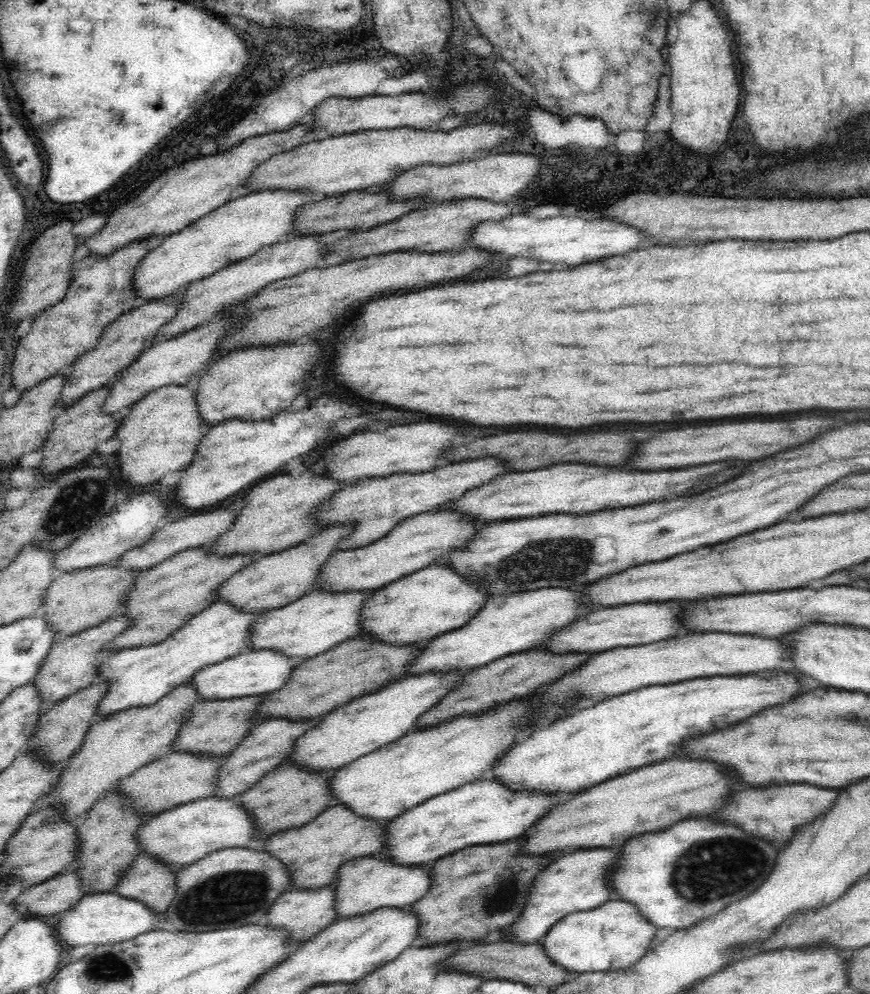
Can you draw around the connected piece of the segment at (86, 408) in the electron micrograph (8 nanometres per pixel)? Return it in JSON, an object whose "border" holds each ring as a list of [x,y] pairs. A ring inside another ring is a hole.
{"border":[[[110,387],[97,388],[92,392],[87,392],[72,404],[66,404],[58,411],[54,428],[48,434],[46,442],[42,444],[45,457],[41,460],[39,468],[43,470],[44,476],[74,466],[82,462],[84,458],[88,458],[90,454],[97,454],[98,444],[116,435],[116,431],[121,426],[123,413],[112,415],[104,411],[104,402],[108,396],[110,396]]]}

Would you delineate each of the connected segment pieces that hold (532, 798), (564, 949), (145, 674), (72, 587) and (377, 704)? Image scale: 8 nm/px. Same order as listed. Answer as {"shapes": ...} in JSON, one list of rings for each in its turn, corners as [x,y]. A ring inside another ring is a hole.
{"shapes":[[[[494,776],[463,784],[454,790],[428,798],[388,821],[386,857],[399,864],[429,866],[460,848],[474,844],[503,843],[522,837],[542,820],[556,802],[552,794],[540,790],[516,790]]],[[[615,898],[594,910],[574,912],[552,926],[544,949],[560,966],[570,972],[595,973],[626,970],[638,964],[656,938],[659,928],[640,912],[636,903]]],[[[217,600],[209,608],[188,620],[180,630],[167,640],[148,646],[124,648],[106,657],[100,666],[99,679],[110,681],[110,688],[98,706],[98,718],[106,718],[113,712],[133,706],[154,704],[173,688],[190,681],[192,676],[222,660],[234,658],[253,650],[250,628],[261,614],[237,608],[228,600]]],[[[115,561],[79,568],[70,572],[59,572],[48,590],[45,605],[46,621],[59,632],[77,633],[116,618],[125,612],[129,593],[137,586],[140,570],[118,565]]],[[[475,667],[430,671],[421,675],[406,675],[383,686],[378,691],[355,698],[321,716],[321,722],[296,740],[290,761],[312,771],[334,771],[378,748],[386,746],[414,729],[419,719],[440,704],[444,696],[454,692]]]]}

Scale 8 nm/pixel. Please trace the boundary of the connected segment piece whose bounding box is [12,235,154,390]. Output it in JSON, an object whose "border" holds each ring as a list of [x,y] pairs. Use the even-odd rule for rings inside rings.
{"border":[[[154,235],[130,241],[107,255],[89,253],[73,262],[70,288],[62,300],[38,314],[30,331],[18,343],[12,362],[12,388],[28,390],[56,375],[62,368],[72,366],[82,354],[96,348],[106,326],[136,308],[138,293],[134,287],[134,275],[144,256],[151,250],[148,244],[152,238]]]}

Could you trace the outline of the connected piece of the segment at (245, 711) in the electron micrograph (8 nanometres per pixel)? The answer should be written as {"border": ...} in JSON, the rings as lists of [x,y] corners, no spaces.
{"border":[[[266,695],[241,696],[229,699],[202,700],[192,706],[189,722],[178,732],[172,749],[174,751],[200,753],[202,755],[229,755],[234,752],[246,736],[263,722],[258,706],[266,700]]]}

